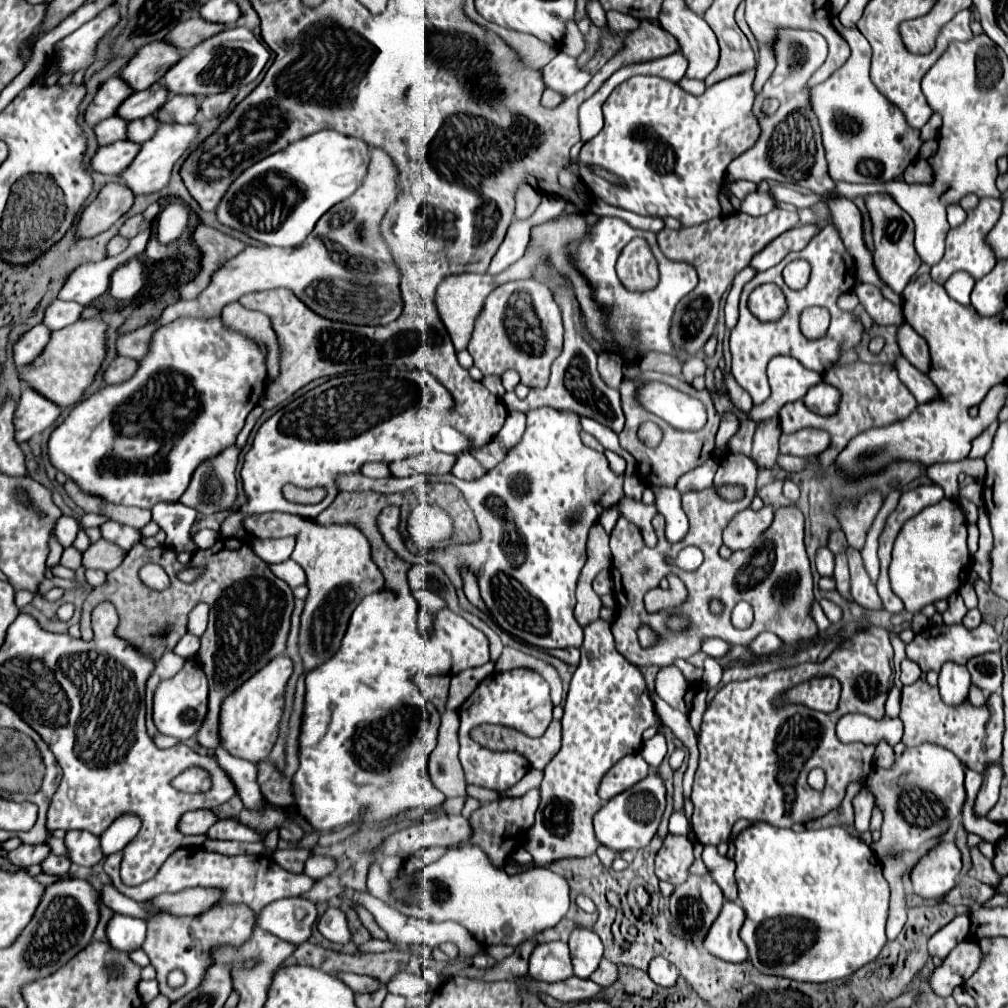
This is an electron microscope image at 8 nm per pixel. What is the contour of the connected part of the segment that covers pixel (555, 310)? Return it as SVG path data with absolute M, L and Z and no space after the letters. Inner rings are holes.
M510 281L496 287L476 321L468 345L468 353L472 355L474 365L484 375L502 377L502 373L506 373L508 369L516 369L522 383L530 387L544 387L548 383L550 365L560 355L560 349L560 307L556 305L550 289L538 281ZM532 321L538 321L538 329L536 325L532 325Z

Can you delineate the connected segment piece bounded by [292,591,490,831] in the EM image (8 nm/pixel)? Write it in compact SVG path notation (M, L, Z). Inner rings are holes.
M380 591L380 593L372 593L368 597L364 597L360 601L360 605L354 609L346 635L342 639L342 645L338 649L336 655L332 655L324 665L312 669L306 673L306 709L304 709L304 721L302 721L302 735L300 735L300 769L294 773L292 783L296 787L296 803L300 813L306 817L306 821L318 829L318 831L330 831L338 825L346 825L350 823L356 815L360 815L362 807L368 805L372 811L368 815L368 821L384 821L396 813L402 813L406 809L412 807L420 807L420 809L430 809L438 803L442 803L440 799L440 791L432 785L430 777L428 777L428 757L432 753L432 749L436 747L436 721L440 721L440 713L434 711L434 705L420 693L420 687L414 681L416 673L426 673L426 675L450 675L450 673L460 673L464 669L470 667L480 667L484 663L490 661L490 643L488 637L478 631L476 627L472 627L464 617L452 613L450 609L440 609L434 617L434 625L432 631L428 635L422 635L418 631L418 621L416 621L418 609L414 605L408 605L406 599L402 599L400 595L392 593L392 591Z

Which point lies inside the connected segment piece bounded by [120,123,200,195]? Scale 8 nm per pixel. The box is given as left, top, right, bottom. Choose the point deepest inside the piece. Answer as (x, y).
(150, 171)

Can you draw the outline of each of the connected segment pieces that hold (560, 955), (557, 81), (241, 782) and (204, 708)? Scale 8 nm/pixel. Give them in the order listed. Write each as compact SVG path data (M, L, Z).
M564 941L538 945L532 951L528 973L536 981L544 981L544 983L566 981L568 977L572 977L574 971L572 971L572 957L568 945Z
M560 51L544 69L544 83L546 87L558 91L560 95L572 95L584 88L592 78L589 72L586 72L578 65L574 57L562 57L564 53Z
M218 747L214 753L216 753L218 763L224 767L224 771L236 783L238 795L244 801L244 805L250 809L260 807L262 805L262 793L260 793L260 787L256 783L256 765L252 765L250 761L244 761L240 757L232 757L222 747Z
M188 659L178 675L158 685L154 693L154 725L160 733L184 741L188 737L196 737L196 729L200 729L204 713L208 713L208 681L198 663Z

